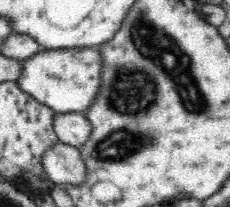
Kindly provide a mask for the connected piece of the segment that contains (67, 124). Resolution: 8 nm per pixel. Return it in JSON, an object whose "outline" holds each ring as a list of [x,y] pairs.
{"outline":[[[56,113],[54,125],[60,142],[79,150],[94,133],[94,124],[83,113]]]}

